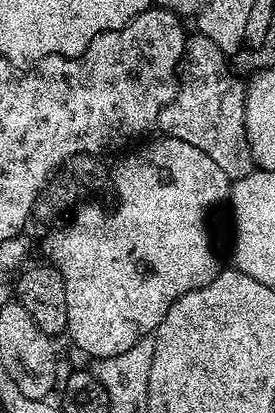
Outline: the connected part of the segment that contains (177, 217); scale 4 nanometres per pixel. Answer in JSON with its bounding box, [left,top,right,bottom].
[44,135,230,359]

